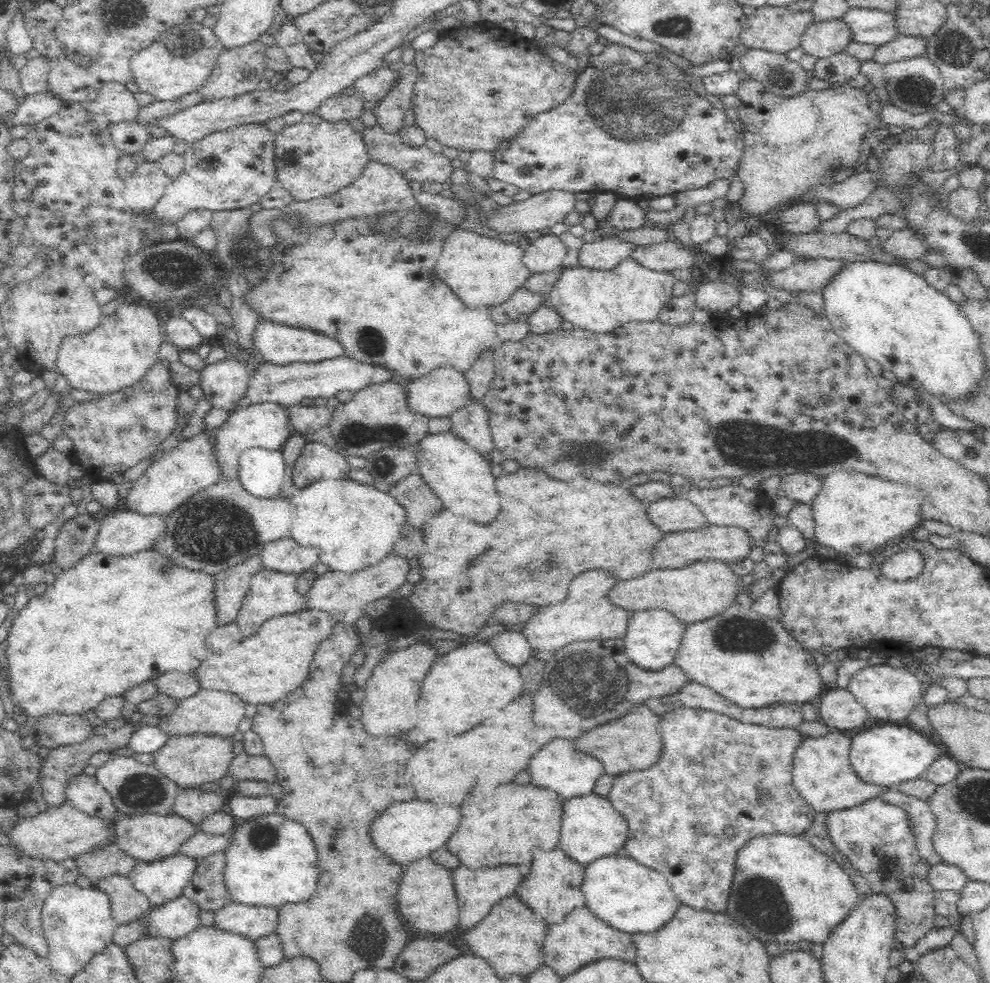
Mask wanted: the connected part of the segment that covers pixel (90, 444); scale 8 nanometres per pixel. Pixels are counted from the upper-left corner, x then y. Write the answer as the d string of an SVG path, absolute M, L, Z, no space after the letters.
M159 362L132 388L94 400L72 401L61 424L62 432L72 440L76 456L89 477L94 474L108 481L114 472L130 475L150 461L150 456L176 428L176 398L180 391L172 382L169 368Z

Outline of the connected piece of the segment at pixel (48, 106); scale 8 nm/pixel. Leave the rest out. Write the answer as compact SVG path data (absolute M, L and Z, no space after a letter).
M49 90L29 94L26 101L16 112L16 122L18 122L18 125L9 125L9 120L4 121L4 124L11 128L12 126L32 126L36 122L44 121L44 116L56 114L65 105L56 95Z

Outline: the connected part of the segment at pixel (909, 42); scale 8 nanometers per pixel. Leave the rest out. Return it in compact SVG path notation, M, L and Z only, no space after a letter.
M899 34L895 40L877 48L873 62L882 66L927 55L926 39Z

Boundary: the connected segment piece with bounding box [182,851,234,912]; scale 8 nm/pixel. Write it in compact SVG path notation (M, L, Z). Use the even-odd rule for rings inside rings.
M225 851L198 858L196 872L182 894L200 903L200 910L216 911L234 901L224 884Z

